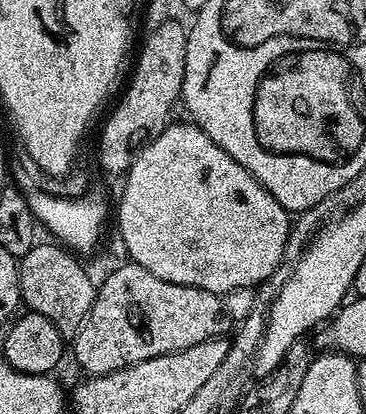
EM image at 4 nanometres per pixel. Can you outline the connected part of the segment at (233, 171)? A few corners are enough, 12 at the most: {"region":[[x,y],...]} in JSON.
{"region":[[194,124],[135,155],[134,265],[220,296],[284,265],[292,215]]}

